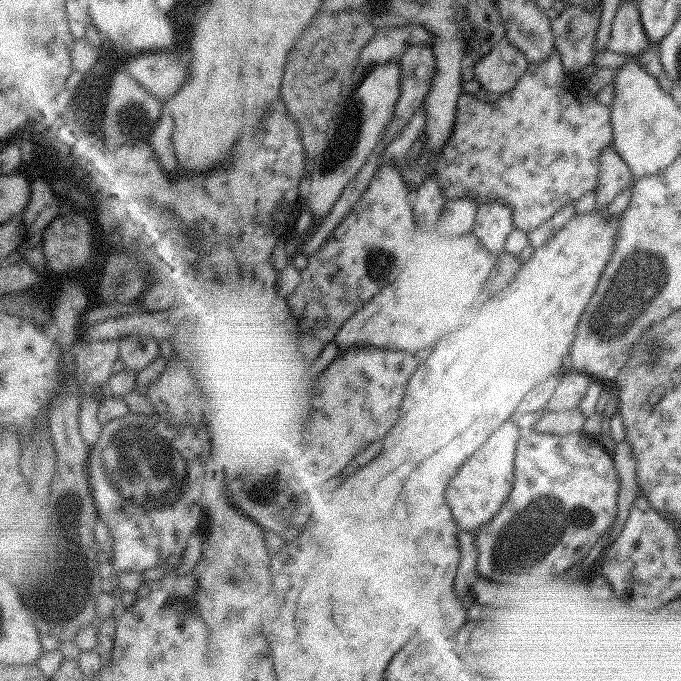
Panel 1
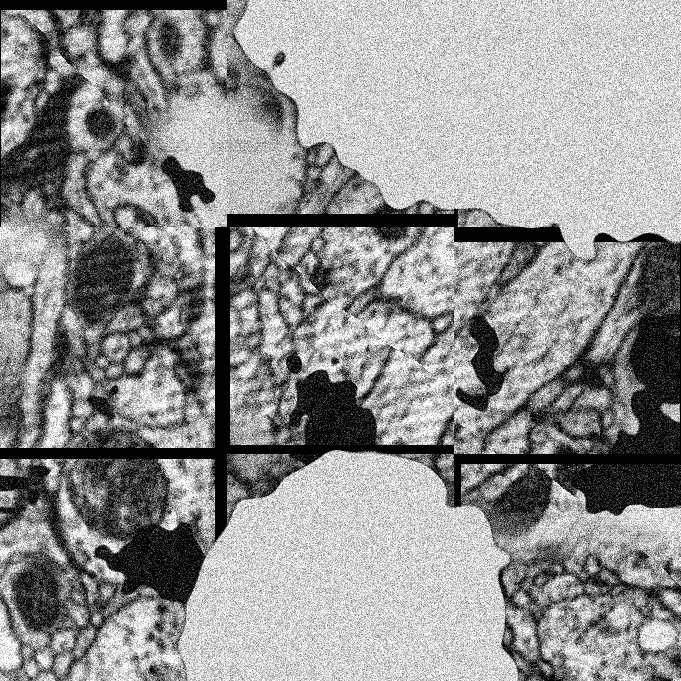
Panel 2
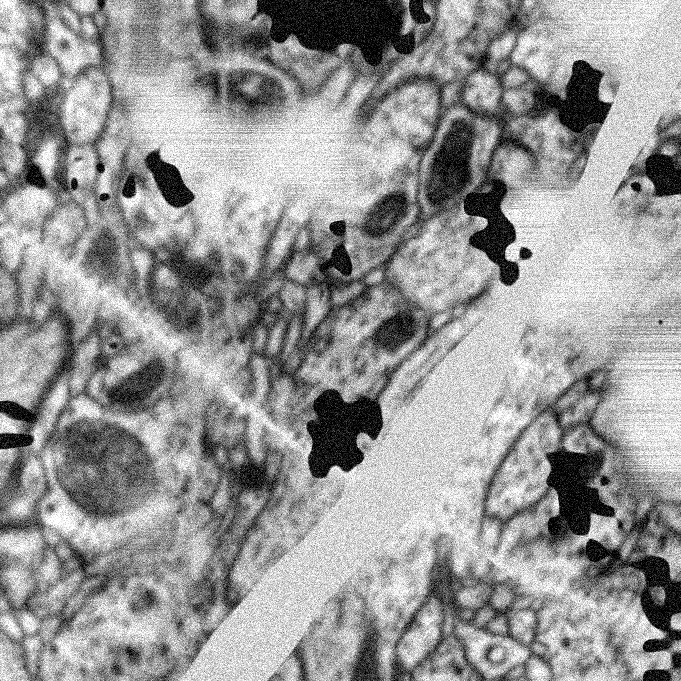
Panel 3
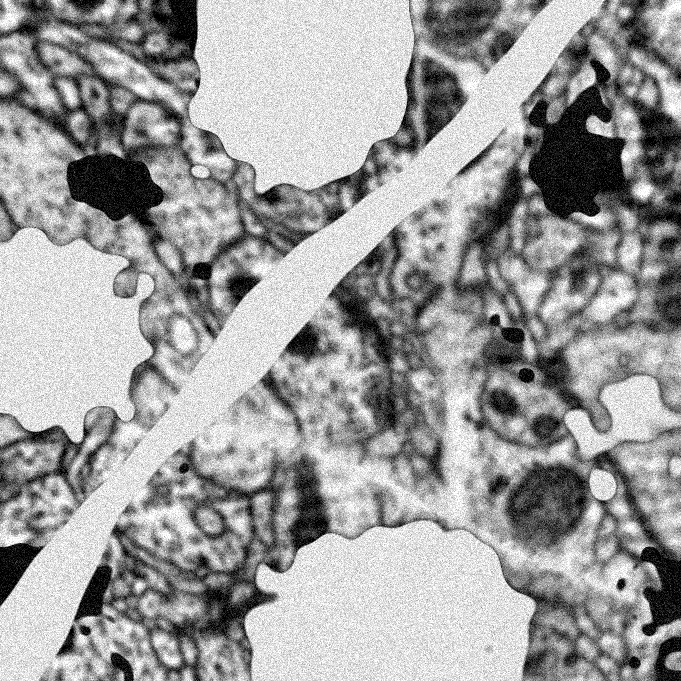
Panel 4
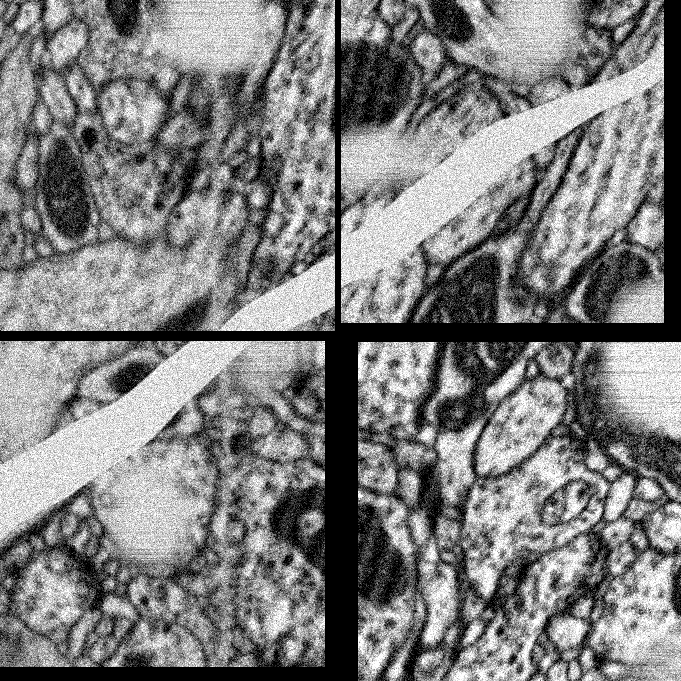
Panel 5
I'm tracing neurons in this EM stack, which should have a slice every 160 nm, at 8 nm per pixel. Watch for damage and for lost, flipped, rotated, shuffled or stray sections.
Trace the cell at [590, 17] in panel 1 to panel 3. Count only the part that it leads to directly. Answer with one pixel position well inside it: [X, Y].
[538, 46]

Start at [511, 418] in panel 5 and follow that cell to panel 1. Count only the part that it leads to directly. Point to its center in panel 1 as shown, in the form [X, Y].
[479, 490]

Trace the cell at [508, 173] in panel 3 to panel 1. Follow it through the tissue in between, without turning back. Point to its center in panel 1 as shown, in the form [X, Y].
[494, 223]

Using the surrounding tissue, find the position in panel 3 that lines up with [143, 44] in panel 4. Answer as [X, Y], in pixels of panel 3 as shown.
[513, 63]

